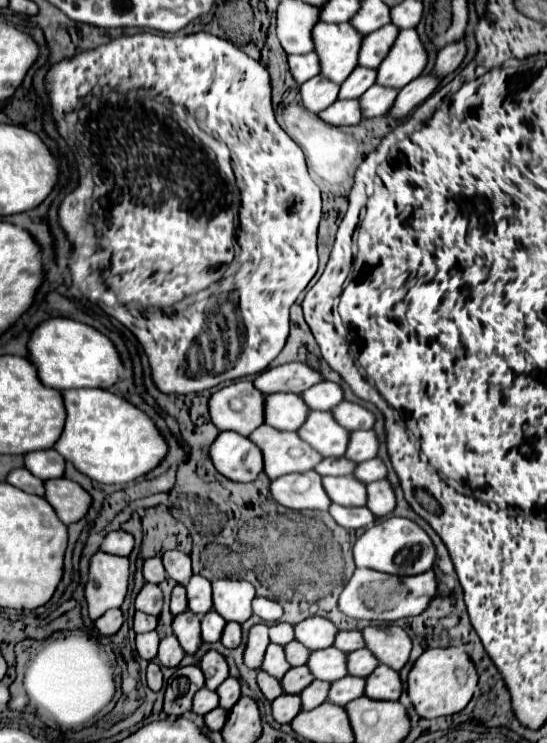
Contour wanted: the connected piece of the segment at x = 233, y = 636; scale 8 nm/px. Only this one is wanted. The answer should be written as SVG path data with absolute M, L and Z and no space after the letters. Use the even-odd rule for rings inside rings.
M226 622L220 642L222 642L226 648L236 648L236 646L240 644L240 640L242 640L240 624L236 624L236 622Z

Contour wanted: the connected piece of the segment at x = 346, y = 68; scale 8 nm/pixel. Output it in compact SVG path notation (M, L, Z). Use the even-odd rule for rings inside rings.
M318 22L312 28L314 52L320 60L320 74L340 84L356 68L358 48L362 34L350 24L326 24Z

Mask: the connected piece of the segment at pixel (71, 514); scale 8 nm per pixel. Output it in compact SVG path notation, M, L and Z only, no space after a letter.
M66 478L44 480L44 498L48 498L48 504L52 504L56 516L64 524L80 520L90 506L90 496L86 490Z

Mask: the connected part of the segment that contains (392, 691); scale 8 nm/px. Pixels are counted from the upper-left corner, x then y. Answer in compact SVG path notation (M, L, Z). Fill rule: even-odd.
M380 664L372 676L366 676L366 686L364 686L364 696L376 698L376 700L398 700L402 692L400 676L396 670Z

